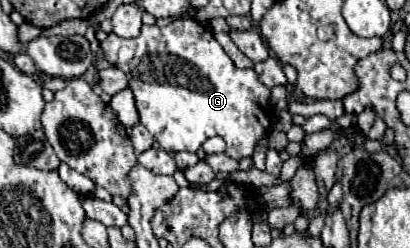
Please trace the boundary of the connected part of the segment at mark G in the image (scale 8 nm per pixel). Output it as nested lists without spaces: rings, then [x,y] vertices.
[[[191,18],[191,20],[175,20],[175,22],[167,24],[167,26],[143,26],[143,28],[141,28],[141,36],[129,38],[129,40],[119,38],[119,36],[115,36],[115,34],[109,34],[107,40],[101,44],[101,48],[103,48],[105,58],[107,58],[113,66],[117,66],[119,70],[123,70],[123,72],[127,74],[127,78],[129,78],[129,88],[131,88],[133,94],[135,94],[135,102],[137,102],[137,110],[139,110],[139,116],[141,116],[141,124],[153,134],[153,138],[159,142],[159,146],[161,146],[163,150],[167,150],[167,152],[181,152],[181,150],[185,150],[185,152],[193,152],[193,154],[195,154],[195,152],[203,146],[205,140],[209,140],[209,138],[213,138],[213,136],[221,136],[221,138],[225,140],[225,144],[227,144],[225,154],[227,154],[229,158],[233,158],[233,160],[241,160],[241,158],[253,156],[253,152],[255,152],[255,148],[257,148],[257,142],[263,140],[263,138],[271,132],[271,128],[273,128],[273,112],[271,112],[271,106],[269,106],[271,90],[257,78],[257,74],[255,74],[253,70],[239,70],[239,68],[231,62],[231,58],[223,52],[223,48],[219,46],[219,42],[213,38],[211,30],[209,30],[207,26],[201,26],[201,24],[199,24],[197,20],[193,20],[193,18]]]

